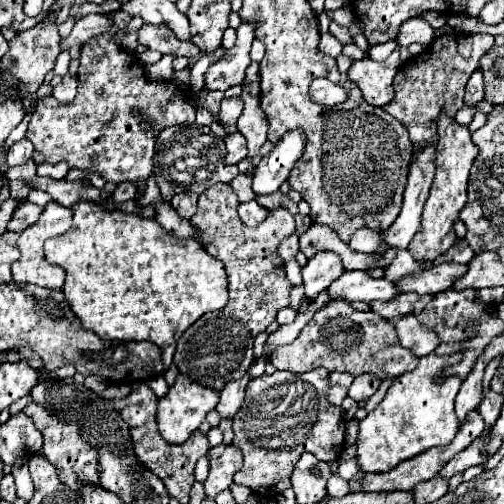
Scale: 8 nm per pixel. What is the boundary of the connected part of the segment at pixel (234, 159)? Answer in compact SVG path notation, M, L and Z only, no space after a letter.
M235 133L235 135L227 135L225 137L225 145L227 145L227 157L225 161L229 165L235 165L239 163L241 159L247 157L247 141L241 133Z

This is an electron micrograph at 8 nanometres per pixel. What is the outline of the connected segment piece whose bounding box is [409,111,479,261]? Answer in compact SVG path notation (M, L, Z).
M441 111L441 117L437 121L439 141L437 141L437 173L429 191L429 197L425 201L421 229L415 233L415 237L409 243L409 251L417 261L433 261L435 257L443 255L453 243L455 243L455 231L453 223L459 217L461 207L467 203L467 177L473 159L477 157L477 145L471 141L471 133L465 125L459 125L455 119L451 119L445 111Z

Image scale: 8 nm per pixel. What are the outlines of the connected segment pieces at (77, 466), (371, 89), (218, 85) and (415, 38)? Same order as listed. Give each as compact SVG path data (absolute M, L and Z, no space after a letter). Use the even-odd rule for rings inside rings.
M29 403L23 409L23 413L27 417L31 417L35 427L43 433L43 439L45 439L43 453L51 461L51 465L57 469L57 475L59 475L59 479L63 479L65 485L73 487L79 493L79 481L83 481L83 483L97 483L97 479L99 479L99 475L97 475L97 453L93 451L93 447L89 443L85 443L81 439L77 425L69 425L69 423L49 415L47 409L37 405L37 403Z
M399 47L387 57L387 61L373 61L371 57L363 57L359 61L353 61L347 75L351 81L357 83L361 89L365 101L369 105L383 107L393 99L393 77L399 69Z
M241 23L237 29L237 43L225 51L223 59L213 63L205 75L205 87L207 89L217 89L217 91L227 91L233 85L241 85L245 81L245 69L249 67L249 49L251 41L255 39L253 35L253 25L251 23Z
M413 17L413 19L407 19L403 25L401 25L401 31L397 35L397 41L399 45L407 47L411 43L421 43L421 45L431 45L433 43L433 27L421 19L421 17Z

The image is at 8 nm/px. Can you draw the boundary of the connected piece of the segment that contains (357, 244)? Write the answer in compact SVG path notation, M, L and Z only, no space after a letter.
M361 229L353 235L353 239L349 241L349 247L353 251L363 251L363 253L383 253L387 249L381 233L369 231L369 229Z

